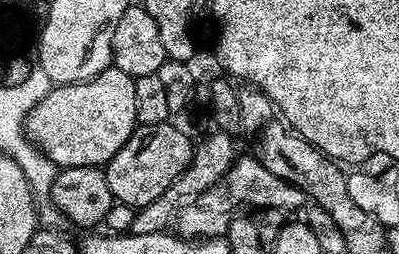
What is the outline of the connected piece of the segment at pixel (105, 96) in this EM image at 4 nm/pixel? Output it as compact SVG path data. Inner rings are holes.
M113 66L79 84L59 84L28 114L26 134L59 169L109 164L139 125L134 77Z

